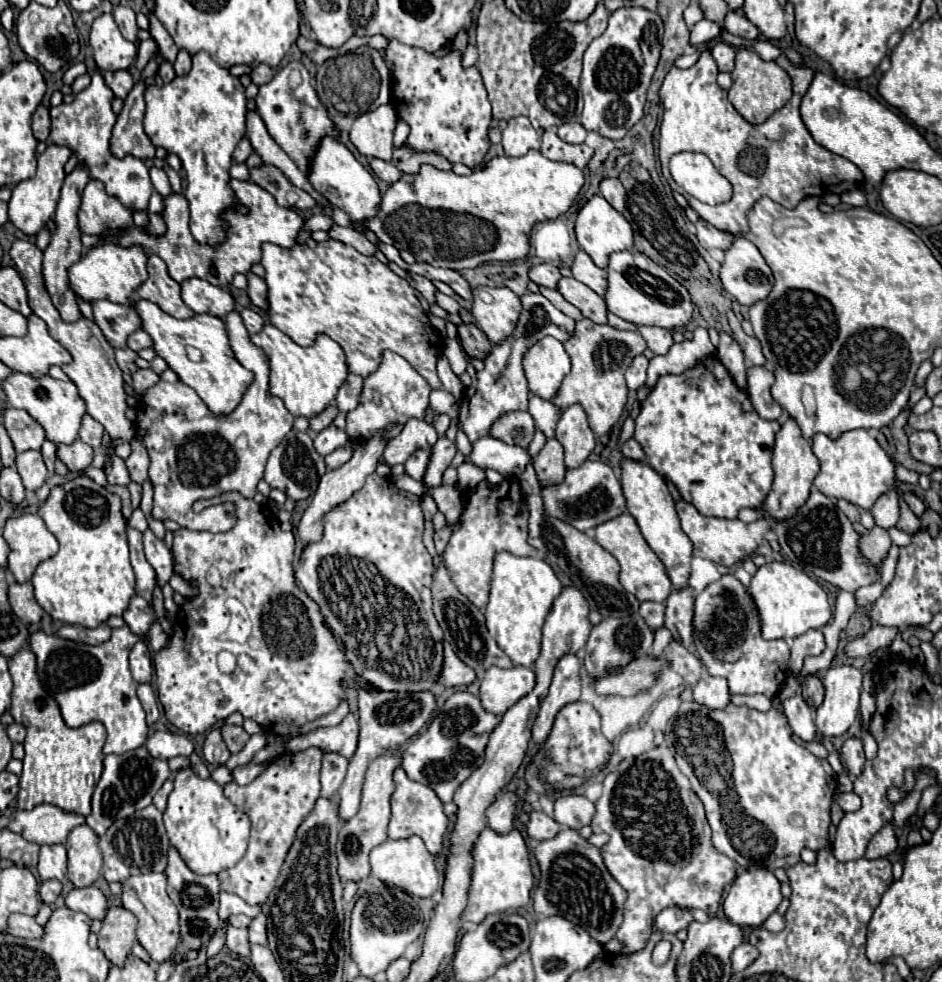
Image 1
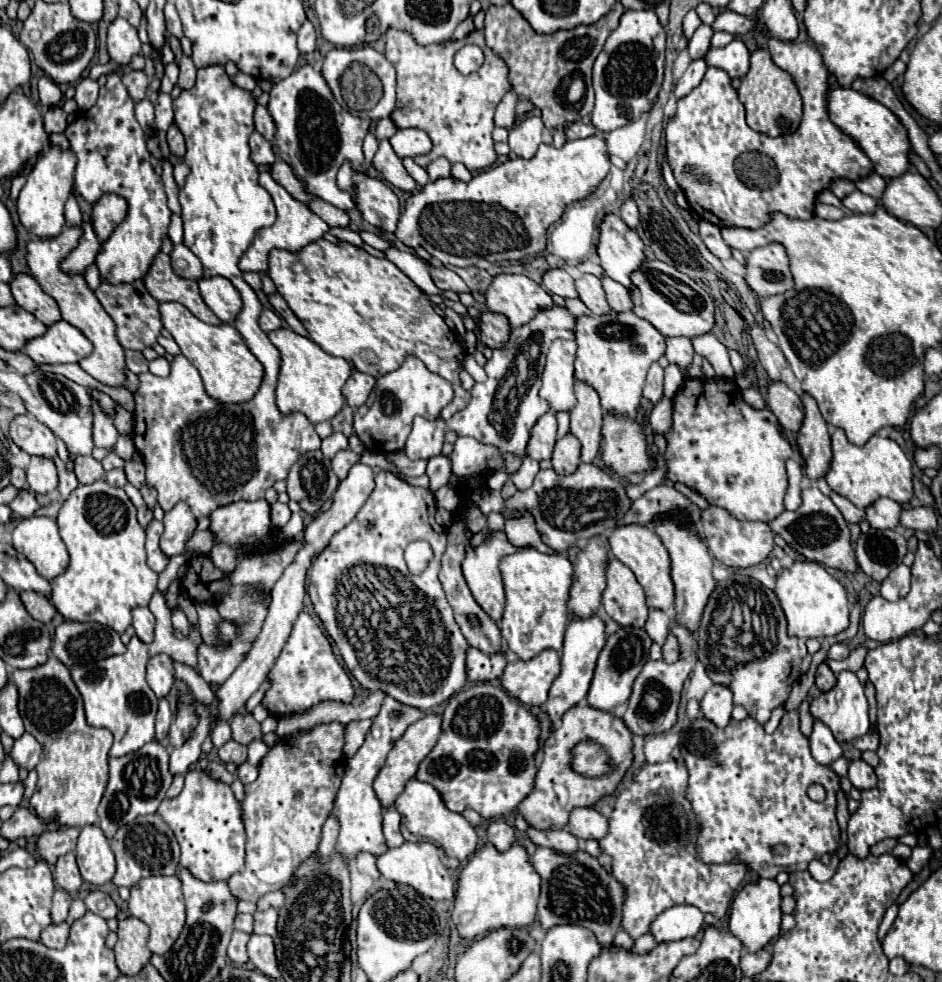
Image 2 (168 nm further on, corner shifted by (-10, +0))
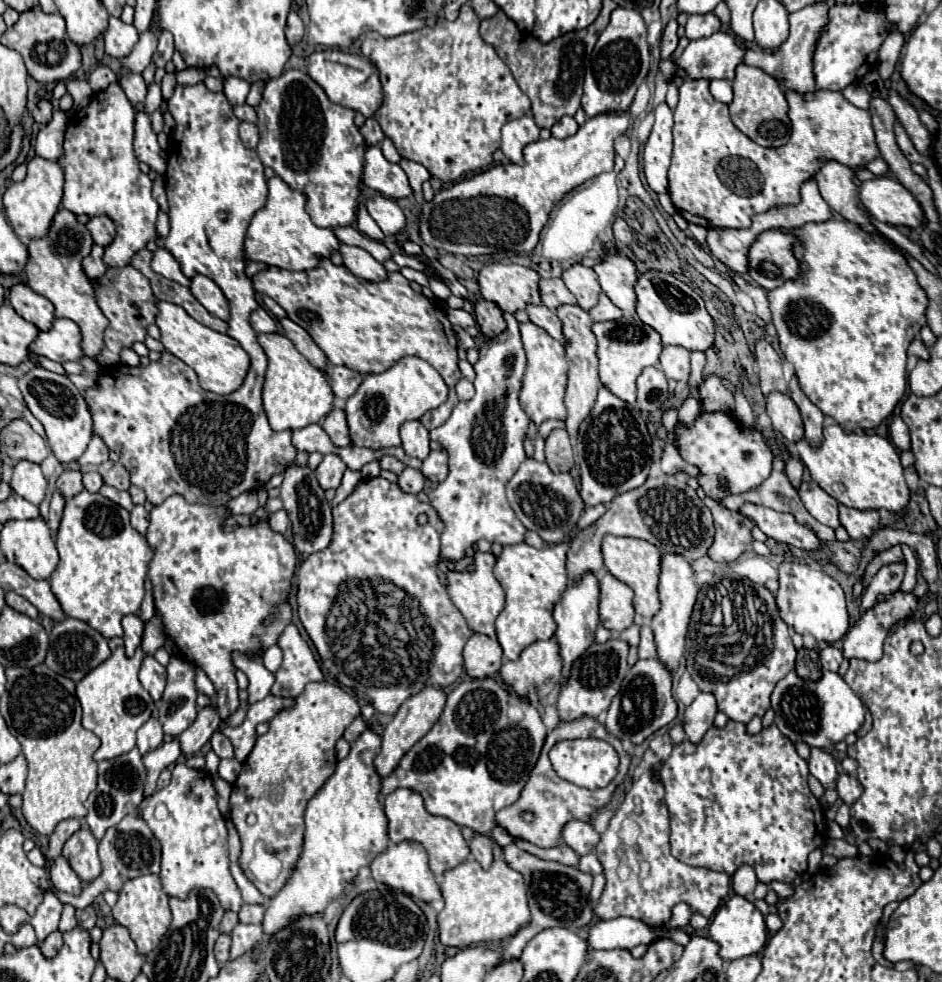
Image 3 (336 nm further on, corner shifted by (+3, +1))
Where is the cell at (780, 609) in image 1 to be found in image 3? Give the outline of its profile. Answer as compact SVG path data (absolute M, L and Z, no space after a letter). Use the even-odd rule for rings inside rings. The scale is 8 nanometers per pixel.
M783 562L779 566L779 590L775 598L783 620L803 636L811 634L817 642L833 644L849 630L849 612L843 588L837 580L817 568L809 568L797 562Z

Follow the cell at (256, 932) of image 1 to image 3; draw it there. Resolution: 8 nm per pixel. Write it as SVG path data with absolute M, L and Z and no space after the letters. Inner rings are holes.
M243 904L241 910L239 910L239 920L243 924L261 924L263 912L265 912L265 908L259 906L259 904L255 904L255 906L253 904Z

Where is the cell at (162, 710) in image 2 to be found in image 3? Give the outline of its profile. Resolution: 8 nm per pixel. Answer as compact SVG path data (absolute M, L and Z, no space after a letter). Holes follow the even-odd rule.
M151 718L137 730L137 748L141 754L155 750L161 742L163 742L163 728L161 728L159 720Z

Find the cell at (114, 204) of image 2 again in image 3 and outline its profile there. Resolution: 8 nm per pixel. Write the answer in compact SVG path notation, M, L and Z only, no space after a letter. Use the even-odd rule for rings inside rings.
M107 216L91 218L87 228L89 228L95 244L99 244L99 246L109 246L113 242L113 238L115 238L115 224Z

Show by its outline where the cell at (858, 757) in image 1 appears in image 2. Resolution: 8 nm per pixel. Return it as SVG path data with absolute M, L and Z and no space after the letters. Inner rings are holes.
M854 759L854 761L850 763L850 767L848 767L848 777L850 777L852 785L858 787L860 791L876 785L876 773L874 773L874 769L872 769L864 759Z

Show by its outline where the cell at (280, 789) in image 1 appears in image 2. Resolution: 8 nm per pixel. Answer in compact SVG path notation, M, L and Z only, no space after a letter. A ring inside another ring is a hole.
M330 723L330 725L318 725L306 733L300 733L296 737L284 737L280 739L268 755L260 761L260 775L254 783L244 787L244 825L246 825L246 867L240 873L234 873L226 883L230 887L230 893L236 899L242 901L258 901L270 891L282 889L294 871L298 869L300 861L308 859L318 849L320 837L322 837L322 823L332 811L336 791L340 787L342 775L344 775L344 725Z

